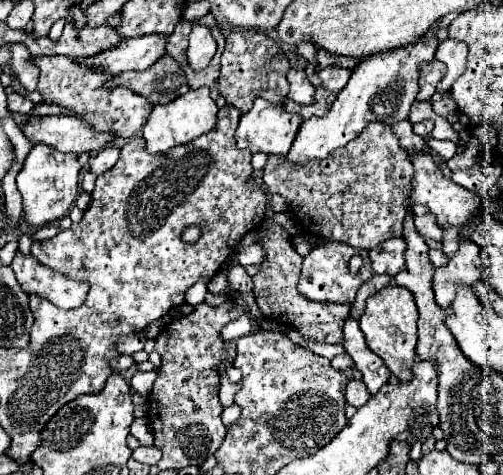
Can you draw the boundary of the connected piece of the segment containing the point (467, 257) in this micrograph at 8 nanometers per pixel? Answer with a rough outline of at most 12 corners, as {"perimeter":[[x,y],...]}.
{"perimeter":[[461,239],[457,255],[435,269],[437,305],[449,309],[457,285],[485,281],[485,255]]}

